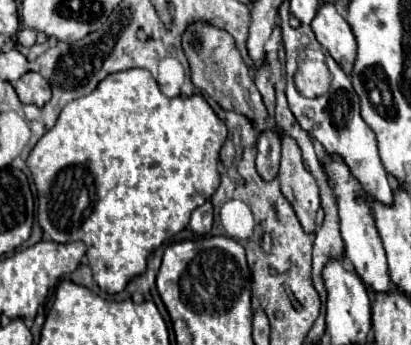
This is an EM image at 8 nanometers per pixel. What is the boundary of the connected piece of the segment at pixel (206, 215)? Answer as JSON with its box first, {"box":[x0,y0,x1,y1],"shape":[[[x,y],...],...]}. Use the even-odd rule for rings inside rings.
{"box":[190,201,214,235],"shape":[[[206,201],[202,207],[192,211],[190,217],[190,229],[196,235],[208,235],[212,229],[212,219],[214,219],[214,211],[212,211],[212,203]]]}

